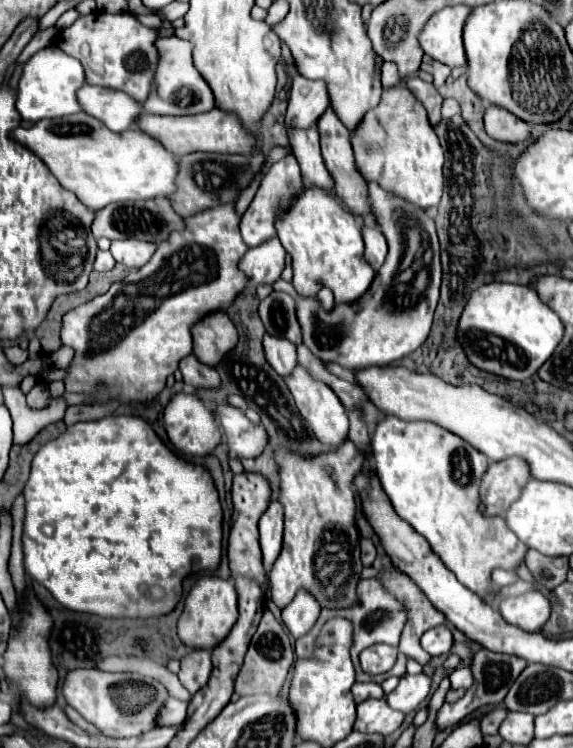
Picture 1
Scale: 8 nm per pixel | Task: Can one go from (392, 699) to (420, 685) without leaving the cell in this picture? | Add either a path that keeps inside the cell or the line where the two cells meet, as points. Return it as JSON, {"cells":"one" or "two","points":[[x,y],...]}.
{"cells":"one","points":[[408,703]]}

